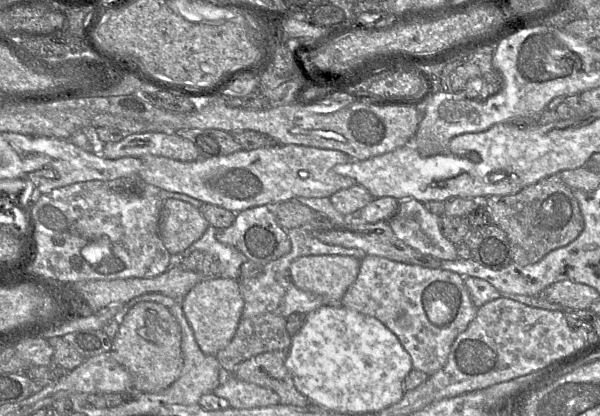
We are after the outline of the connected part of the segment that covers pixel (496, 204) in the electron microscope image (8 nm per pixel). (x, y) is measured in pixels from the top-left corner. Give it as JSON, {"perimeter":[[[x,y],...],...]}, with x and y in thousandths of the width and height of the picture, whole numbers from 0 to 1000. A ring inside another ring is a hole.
{"perimeter":[[[932,418],[908,425],[860,466],[818,469],[805,486],[817,502],[823,538],[833,546],[847,570],[855,632],[868,639],[895,632],[918,603],[947,589],[973,550],[973,526],[955,454],[937,433]]]}

